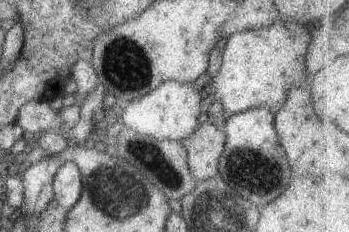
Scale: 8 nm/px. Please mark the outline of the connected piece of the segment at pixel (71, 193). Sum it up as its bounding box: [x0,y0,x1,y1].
[53,161,81,210]

